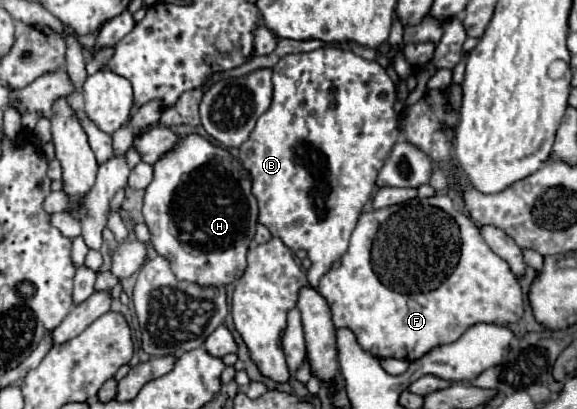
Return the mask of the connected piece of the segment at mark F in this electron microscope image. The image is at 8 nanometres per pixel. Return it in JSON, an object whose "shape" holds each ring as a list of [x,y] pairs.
{"shape":[[[435,194],[435,196],[423,198],[423,200],[421,198],[413,198],[413,200],[405,202],[405,204],[363,212],[359,216],[359,220],[357,220],[357,226],[355,226],[353,234],[351,234],[349,248],[339,260],[339,268],[327,272],[319,280],[319,292],[327,298],[327,302],[331,306],[335,328],[349,328],[357,336],[357,342],[361,344],[363,350],[367,350],[369,354],[373,354],[377,358],[403,358],[403,360],[409,360],[409,362],[415,360],[415,358],[421,358],[423,354],[427,354],[435,346],[443,346],[443,344],[455,342],[473,324],[487,322],[487,324],[501,324],[503,326],[503,324],[517,322],[523,316],[523,292],[521,292],[521,286],[517,282],[517,276],[511,272],[509,264],[503,258],[499,258],[483,242],[483,238],[479,234],[479,226],[475,226],[469,216],[465,216],[459,210],[455,210],[455,206],[453,206],[453,202],[451,202],[451,198],[447,194]]]}

